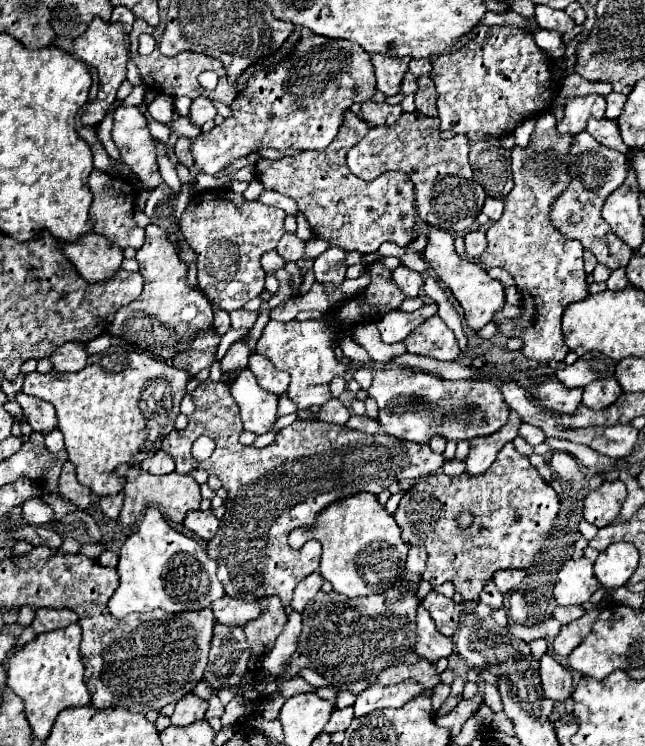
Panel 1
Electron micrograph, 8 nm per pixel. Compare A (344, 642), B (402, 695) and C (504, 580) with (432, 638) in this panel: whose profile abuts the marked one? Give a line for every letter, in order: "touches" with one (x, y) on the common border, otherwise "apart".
A: touches (415, 640)
B: apart
C: apart

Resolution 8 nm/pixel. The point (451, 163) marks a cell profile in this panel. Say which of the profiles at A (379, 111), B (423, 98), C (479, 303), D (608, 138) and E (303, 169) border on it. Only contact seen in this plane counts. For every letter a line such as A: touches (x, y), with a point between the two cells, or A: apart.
A: touches (388, 125)
B: touches (425, 114)
C: touches (441, 229)
D: apart
E: touches (380, 173)

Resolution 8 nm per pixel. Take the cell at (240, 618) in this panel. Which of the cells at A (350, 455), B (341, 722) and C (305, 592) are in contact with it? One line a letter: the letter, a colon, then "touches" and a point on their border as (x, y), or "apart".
A: touches (241, 599)
B: apart
C: apart

